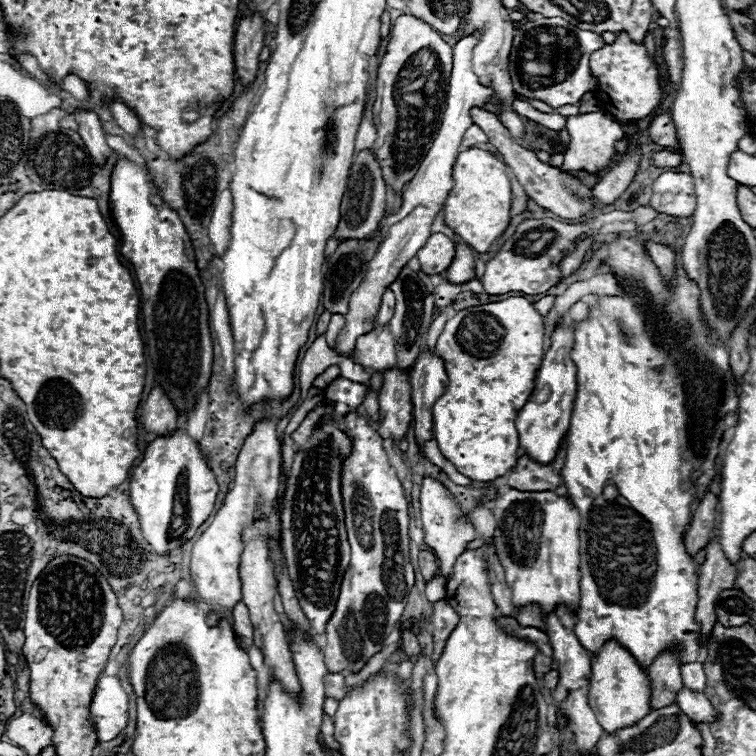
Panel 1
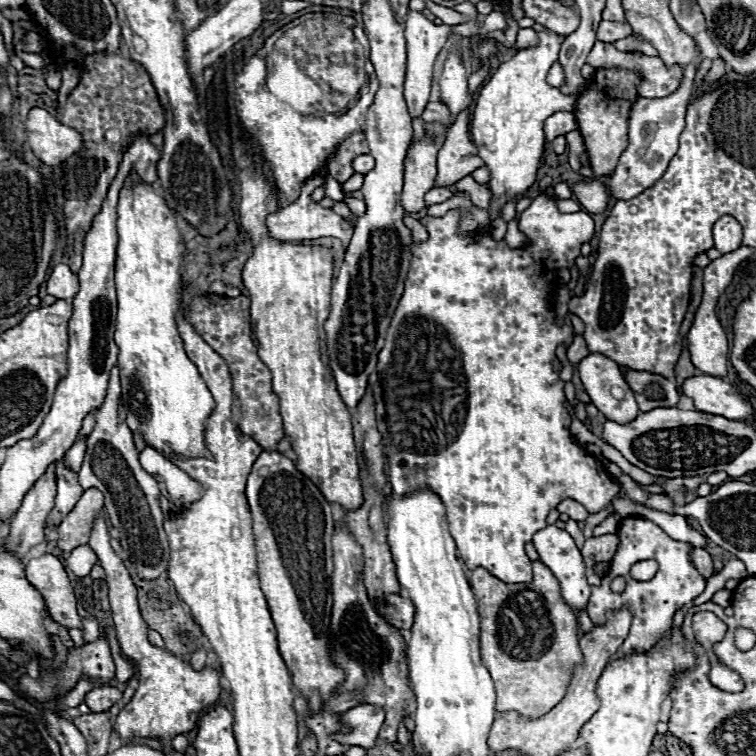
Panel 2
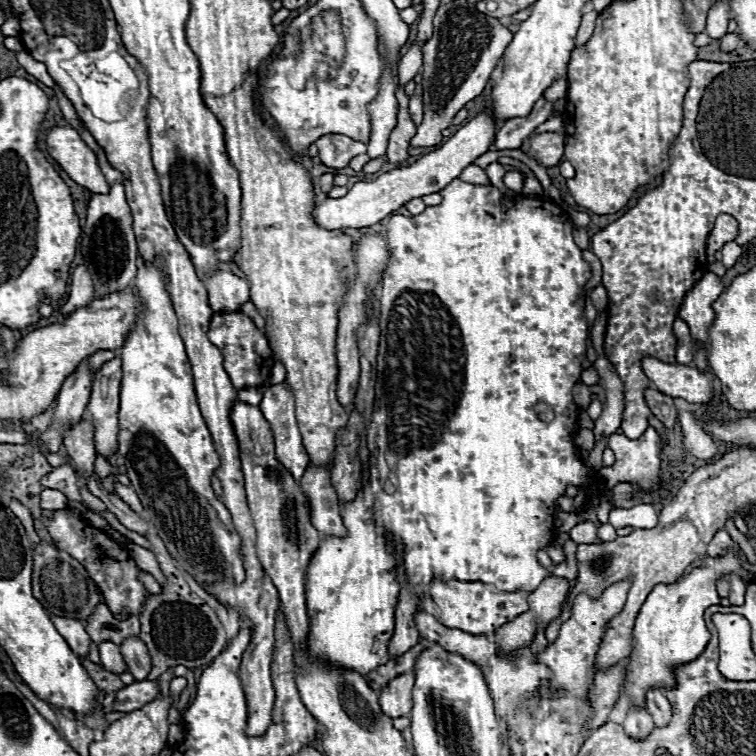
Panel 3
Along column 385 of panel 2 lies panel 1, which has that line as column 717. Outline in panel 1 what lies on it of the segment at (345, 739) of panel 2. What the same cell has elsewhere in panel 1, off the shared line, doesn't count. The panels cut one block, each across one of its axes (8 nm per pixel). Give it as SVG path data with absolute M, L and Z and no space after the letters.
M684 688L678 696L676 702L680 706L680 710L692 720L692 722L702 722L702 724L712 724L718 718L716 708L712 706L712 702L704 696L704 692L688 692L688 688Z

